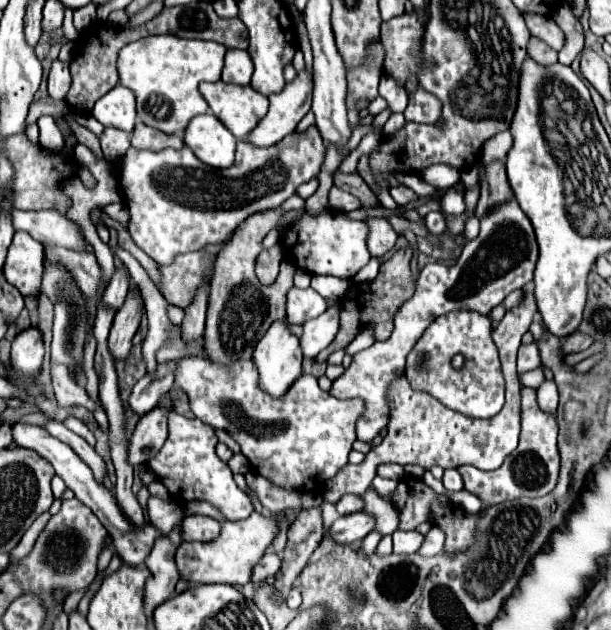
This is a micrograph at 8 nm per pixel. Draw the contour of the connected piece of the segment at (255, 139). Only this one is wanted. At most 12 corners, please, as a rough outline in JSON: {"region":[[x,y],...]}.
{"region":[[302,69],[246,141],[270,147],[310,111],[312,75]]}

